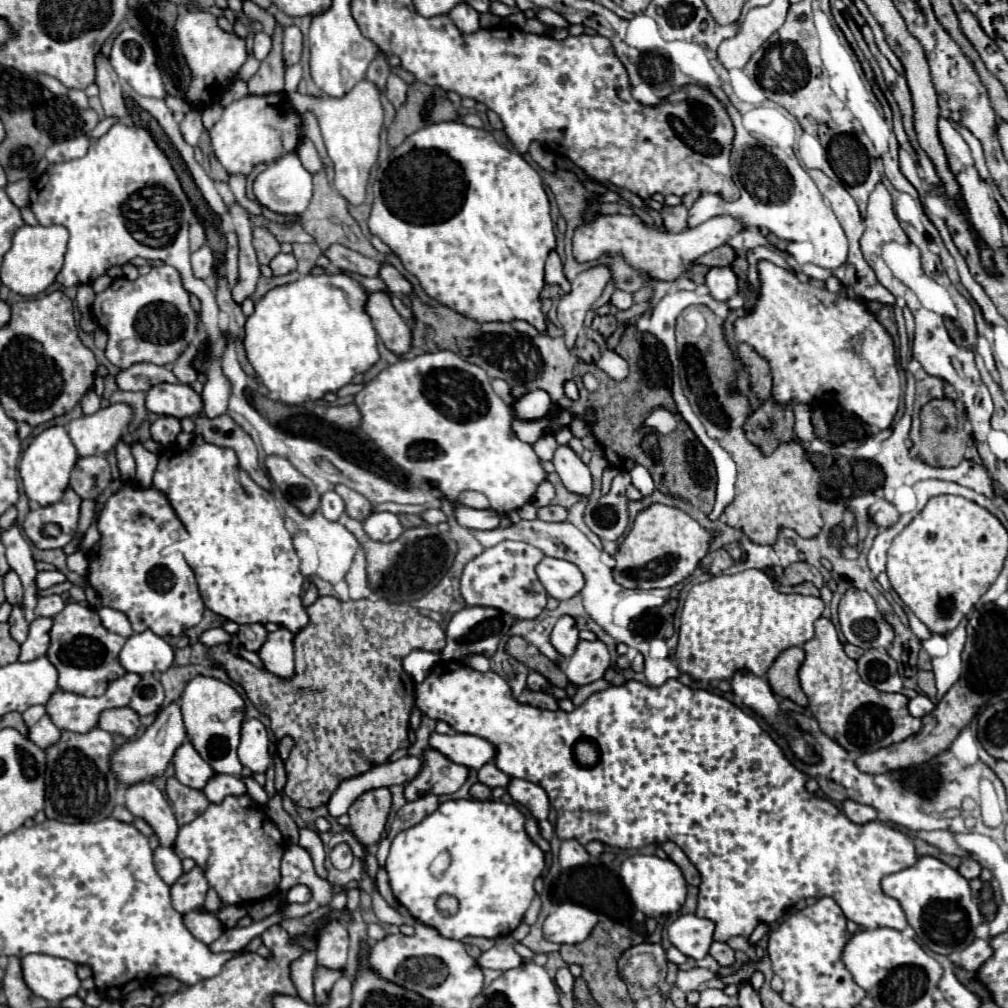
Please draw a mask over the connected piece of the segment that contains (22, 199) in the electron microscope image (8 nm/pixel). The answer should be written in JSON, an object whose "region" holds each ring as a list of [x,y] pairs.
{"region":[[[19,180],[19,182],[13,182],[5,188],[7,196],[11,198],[11,202],[19,208],[27,206],[29,204],[29,190],[31,190],[31,182],[29,180]]]}

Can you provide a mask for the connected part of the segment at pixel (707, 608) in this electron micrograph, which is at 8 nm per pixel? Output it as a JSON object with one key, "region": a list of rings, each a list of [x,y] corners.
{"region":[[[745,570],[739,574],[719,574],[709,580],[693,586],[687,594],[679,644],[675,650],[677,668],[683,674],[689,674],[691,680],[731,680],[737,670],[749,670],[755,676],[765,676],[773,660],[791,646],[803,646],[813,638],[813,622],[823,614],[823,602],[817,596],[803,594],[781,594],[773,580],[763,570]]]}

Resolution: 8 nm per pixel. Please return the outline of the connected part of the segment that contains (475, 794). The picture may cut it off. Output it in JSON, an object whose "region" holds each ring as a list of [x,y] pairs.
{"region":[[[477,782],[477,784],[473,784],[473,786],[469,788],[469,794],[471,794],[471,798],[475,798],[475,800],[489,800],[489,798],[491,798],[491,788],[485,786],[485,784],[481,784],[481,782]]]}

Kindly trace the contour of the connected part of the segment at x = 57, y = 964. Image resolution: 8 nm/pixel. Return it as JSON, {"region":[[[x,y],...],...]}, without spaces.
{"region":[[[27,954],[21,958],[23,978],[31,986],[33,994],[39,994],[51,1004],[75,996],[81,980],[77,978],[77,964],[71,960],[47,956],[47,954]]]}

